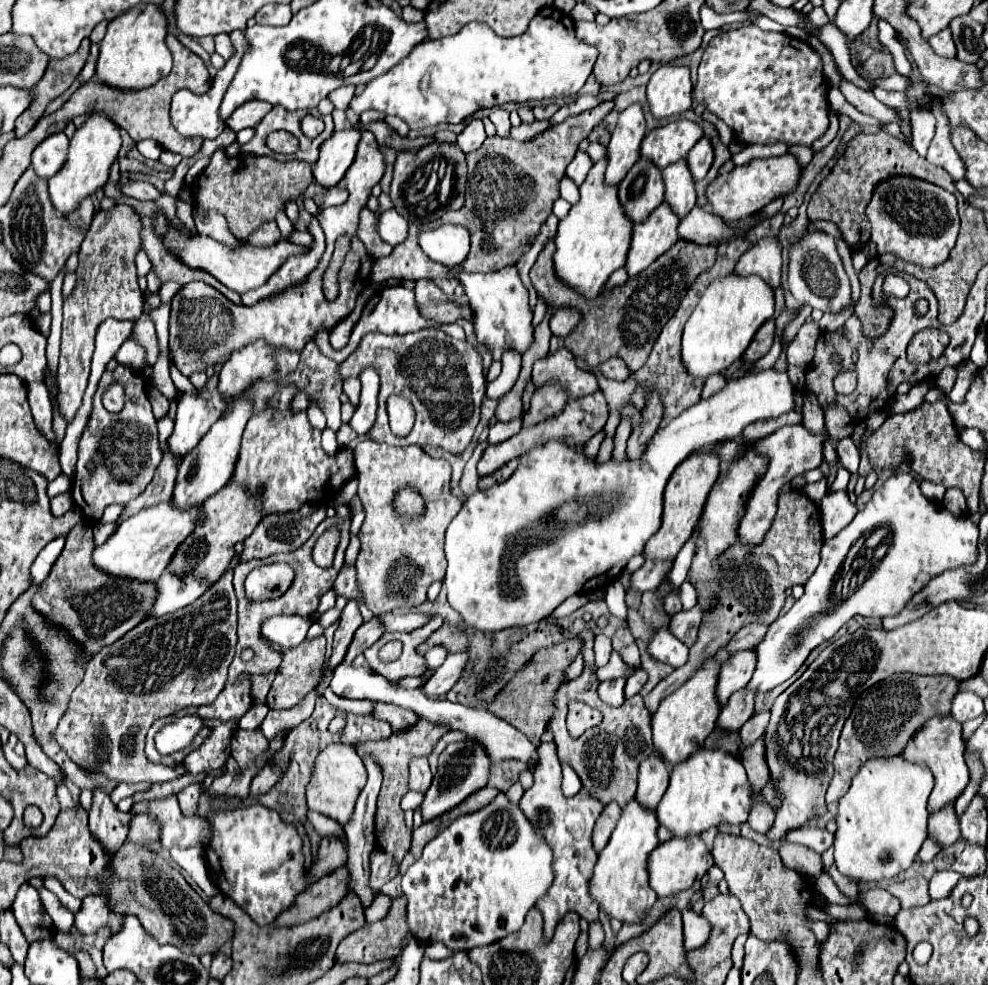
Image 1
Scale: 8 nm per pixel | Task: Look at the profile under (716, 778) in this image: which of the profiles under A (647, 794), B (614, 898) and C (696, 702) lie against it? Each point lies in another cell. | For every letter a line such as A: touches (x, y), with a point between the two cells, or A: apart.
A: touches (667, 788)
B: touches (657, 817)
C: touches (688, 756)

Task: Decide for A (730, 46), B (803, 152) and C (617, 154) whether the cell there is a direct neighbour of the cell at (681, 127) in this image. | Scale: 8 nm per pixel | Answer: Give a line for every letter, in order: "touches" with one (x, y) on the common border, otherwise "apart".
A: apart
B: apart
C: touches (641, 143)

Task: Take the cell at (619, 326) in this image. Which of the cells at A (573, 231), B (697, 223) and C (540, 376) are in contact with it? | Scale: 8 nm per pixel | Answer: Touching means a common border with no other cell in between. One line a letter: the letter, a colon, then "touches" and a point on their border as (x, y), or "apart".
A: touches (566, 282)
B: touches (697, 243)
C: touches (568, 349)

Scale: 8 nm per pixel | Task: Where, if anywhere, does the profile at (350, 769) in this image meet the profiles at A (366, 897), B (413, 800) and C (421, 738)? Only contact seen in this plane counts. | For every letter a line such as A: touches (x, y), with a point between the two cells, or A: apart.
A: touches (359, 793)
B: apart
C: touches (357, 751)

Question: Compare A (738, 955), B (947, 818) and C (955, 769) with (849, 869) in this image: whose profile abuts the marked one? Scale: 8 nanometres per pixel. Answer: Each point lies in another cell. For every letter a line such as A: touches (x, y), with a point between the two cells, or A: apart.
A: apart
B: touches (927, 825)
C: touches (931, 774)

